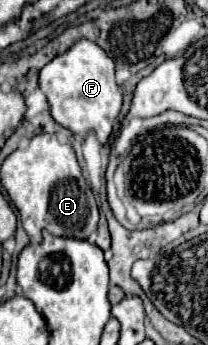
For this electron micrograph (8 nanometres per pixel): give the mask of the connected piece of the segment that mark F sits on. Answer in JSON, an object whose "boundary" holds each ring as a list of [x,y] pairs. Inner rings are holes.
{"boundary":[[[80,39],[64,55],[52,59],[40,71],[40,89],[50,103],[56,123],[70,129],[82,139],[94,131],[98,141],[108,143],[118,113],[122,109],[122,93],[114,81],[114,61],[92,41]]]}

